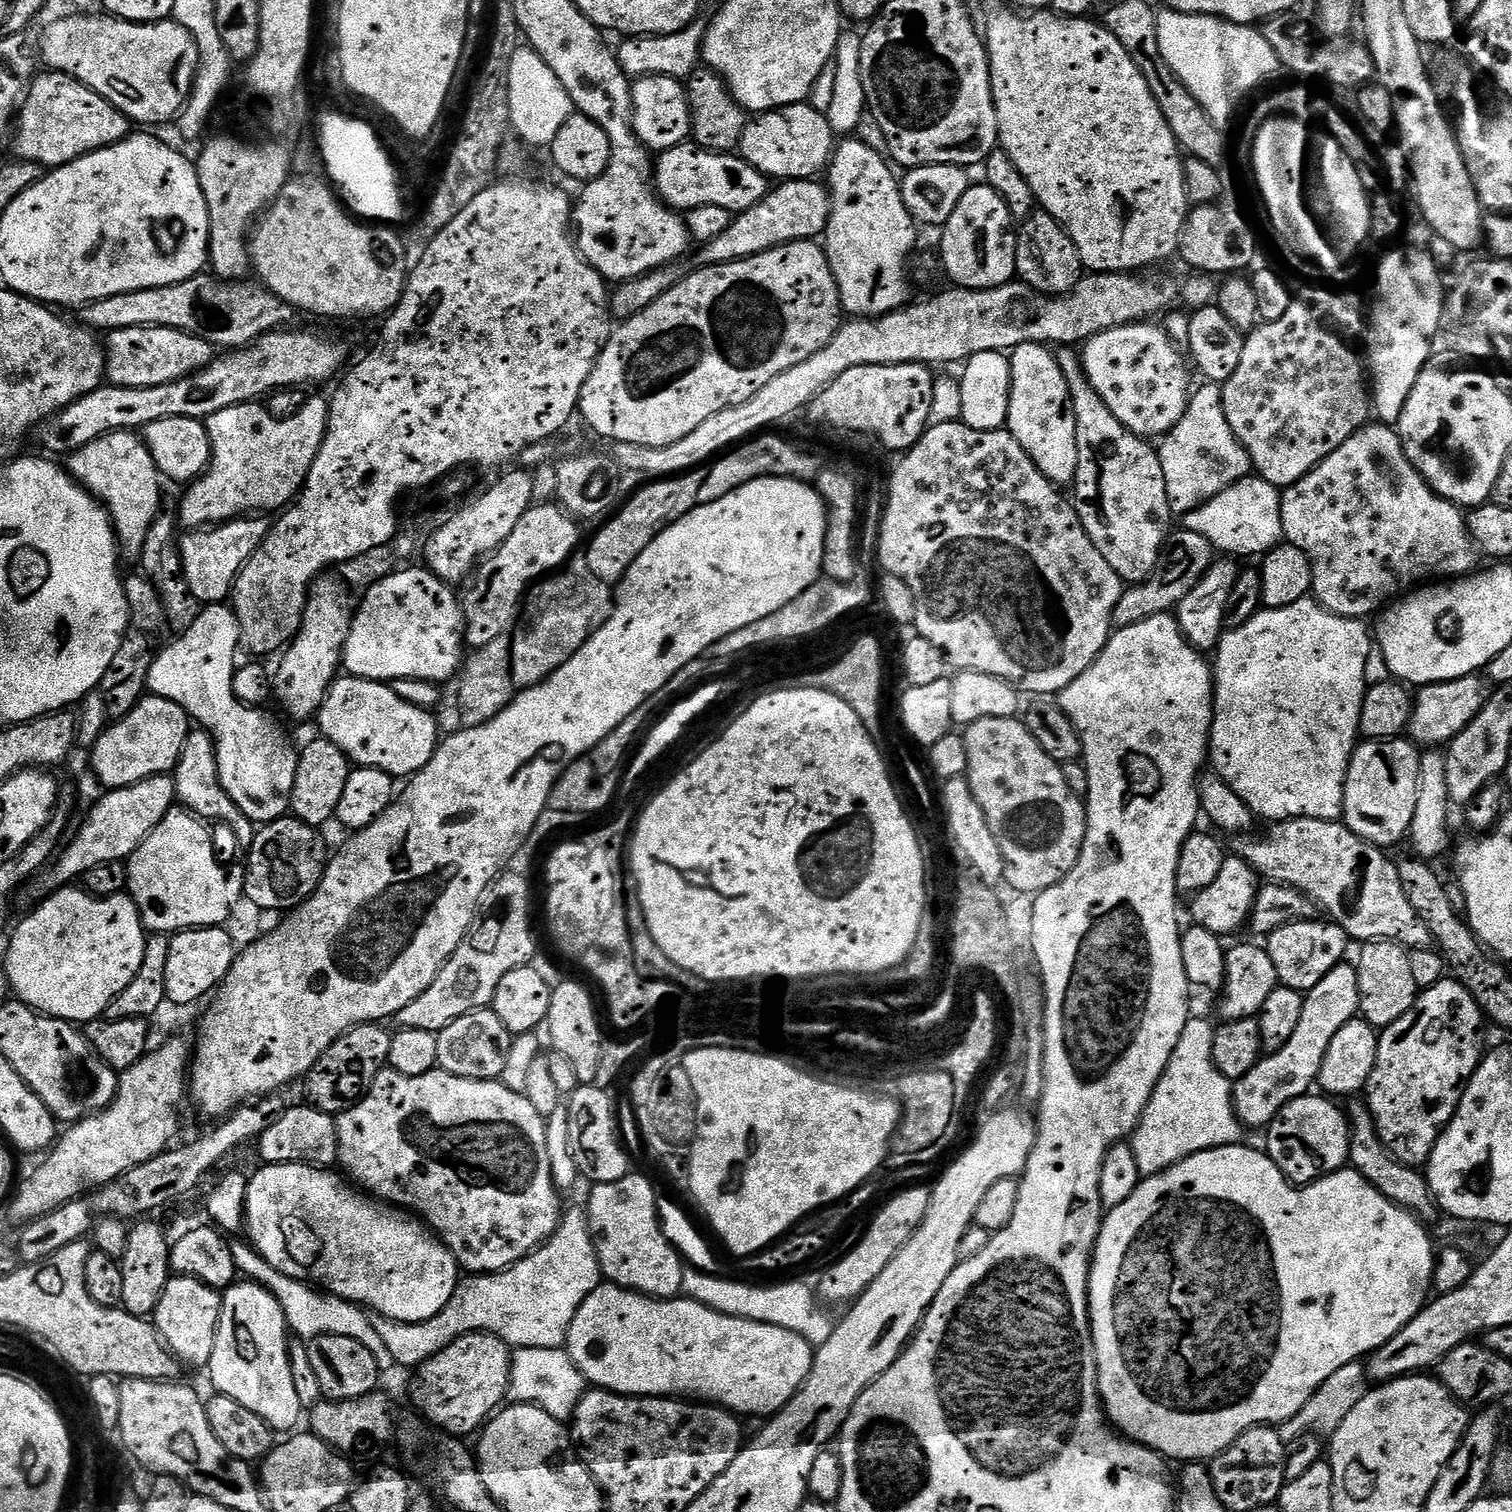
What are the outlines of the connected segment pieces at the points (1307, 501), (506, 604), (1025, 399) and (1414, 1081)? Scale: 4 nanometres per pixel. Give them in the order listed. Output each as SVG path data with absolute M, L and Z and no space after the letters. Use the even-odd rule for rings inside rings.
M1369 423L1357 430L1350 438L1346 438L1346 442L1342 442L1342 446L1338 446L1338 450L1334 450L1334 454L1330 454L1330 458L1326 458L1317 468L1310 470L1310 474L1306 474L1306 478L1294 482L1294 486L1283 489L1280 497L1280 509L1282 510L1284 540L1293 544L1298 550L1302 550L1312 567L1311 595L1326 610L1351 620L1368 618L1371 612L1379 613L1389 602L1403 597L1405 593L1415 589L1421 582L1432 582L1437 578L1459 578L1477 571L1478 568L1478 564L1476 564L1478 549L1468 534L1468 522L1460 505L1452 504L1446 498L1442 498L1426 483L1422 474L1418 474L1418 470L1410 462L1410 458L1406 458L1406 450L1400 441L1399 431L1387 424Z
M536 502L526 510L526 514L522 514L522 518L518 518L518 526L514 526L510 538L481 559L464 586L468 588L461 587L458 592L464 615L464 639L469 649L475 650L486 646L486 642L494 642L494 638L505 635L515 625L524 593L530 585L567 564L577 551L579 527L581 525L559 503Z
M1023 344L1010 352L1012 385L1006 417L1006 431L1030 454L1034 466L1057 486L1071 485L1078 470L1078 438L1074 434L1074 410L1062 366L1046 344Z
M1445 978L1423 989L1414 1006L1379 1033L1378 1058L1368 1079L1366 1103L1382 1142L1403 1164L1427 1165L1468 1080L1480 1065L1486 1048L1484 1024L1484 1012L1470 990L1455 978Z

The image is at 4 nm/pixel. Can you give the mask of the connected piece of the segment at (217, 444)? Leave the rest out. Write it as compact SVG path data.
M312 396L293 416L288 416L285 420L271 416L260 404L263 403L235 404L208 417L208 463L204 471L183 489L184 497L180 500L178 520L185 529L195 530L213 524L223 524L226 520L249 514L268 514L264 512L272 511L275 513L291 505L299 496L310 466L320 449L324 431L328 428L328 400L325 397Z

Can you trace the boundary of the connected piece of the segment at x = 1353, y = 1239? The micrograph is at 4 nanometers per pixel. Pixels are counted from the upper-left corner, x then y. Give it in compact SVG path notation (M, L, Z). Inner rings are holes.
M1230 1144L1227 1148L1211 1148L1209 1152L1199 1152L1182 1162L1178 1162L1172 1168L1159 1172L1157 1176L1149 1176L1141 1179L1140 1185L1122 1202L1122 1206L1114 1206L1107 1209L1106 1215L1100 1226L1096 1250L1092 1253L1092 1269L1088 1279L1088 1316L1092 1319L1092 1337L1094 1338L1094 1350L1096 1351L1096 1365L1098 1366L1098 1386L1100 1387L1100 1399L1104 1401L1104 1415L1108 1417L1113 1429L1117 1433L1123 1434L1127 1439L1143 1444L1145 1448L1151 1448L1154 1452L1159 1452L1165 1458L1180 1460L1179 1462L1208 1462L1212 1457L1220 1452L1226 1451L1242 1433L1248 1432L1251 1428L1261 1426L1279 1426L1284 1421L1294 1418L1306 1402L1334 1374L1334 1370L1342 1370L1342 1366L1355 1364L1361 1358L1367 1358L1373 1352L1377 1352L1383 1344L1390 1342L1394 1334L1398 1334L1403 1328L1419 1314L1424 1305L1429 1303L1430 1295L1433 1291L1432 1279L1436 1269L1437 1245L1432 1245L1432 1236L1427 1232L1425 1221L1421 1220L1415 1212L1408 1212L1405 1208L1400 1208L1394 1202L1390 1202L1362 1174L1358 1174L1350 1166L1345 1166L1338 1172L1331 1172L1329 1176L1323 1176L1321 1180L1314 1180L1310 1184L1303 1186L1293 1186L1288 1177L1280 1171L1267 1154L1263 1151L1255 1152L1252 1148L1244 1148L1240 1144Z

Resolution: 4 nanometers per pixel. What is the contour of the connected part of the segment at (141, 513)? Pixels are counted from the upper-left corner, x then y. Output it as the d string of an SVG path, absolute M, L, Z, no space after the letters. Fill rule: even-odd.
M132 430L108 432L86 446L73 448L66 460L68 475L104 505L116 533L119 555L132 562L139 561L146 534L150 534L150 526L162 511L162 477L143 439Z

